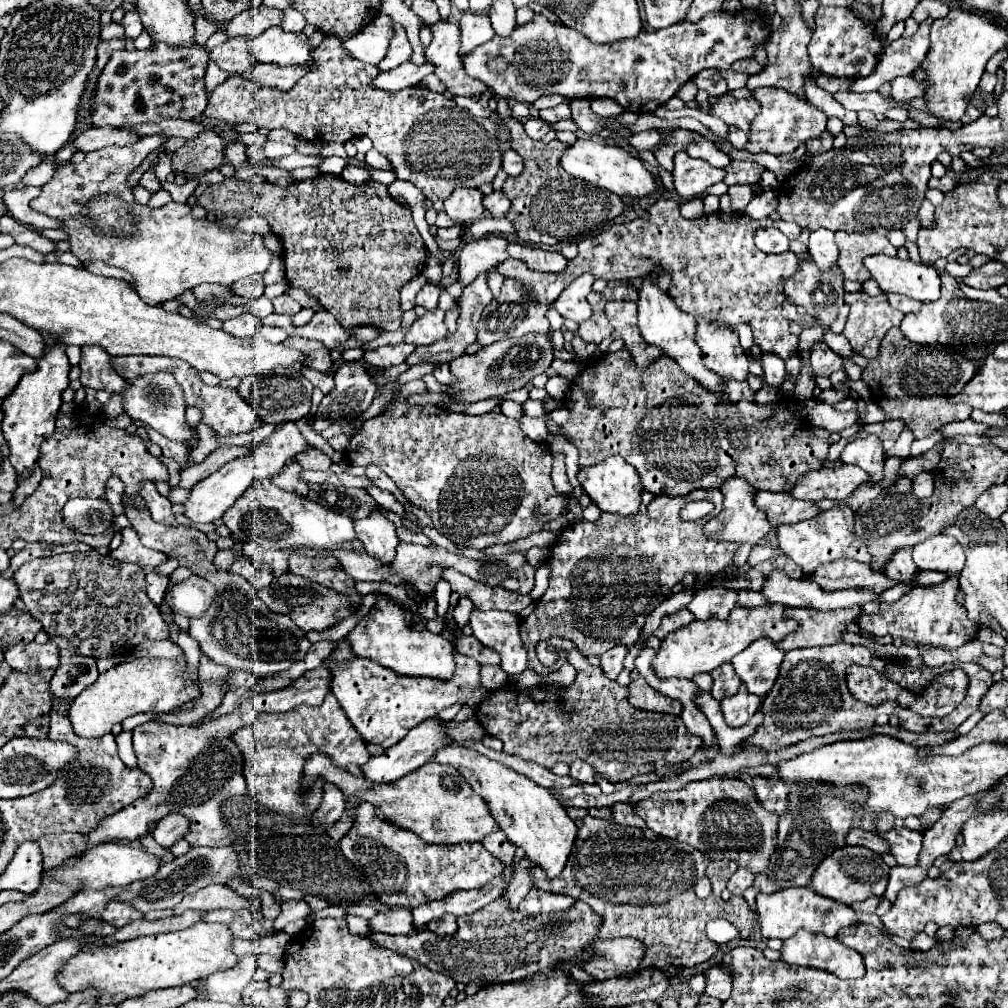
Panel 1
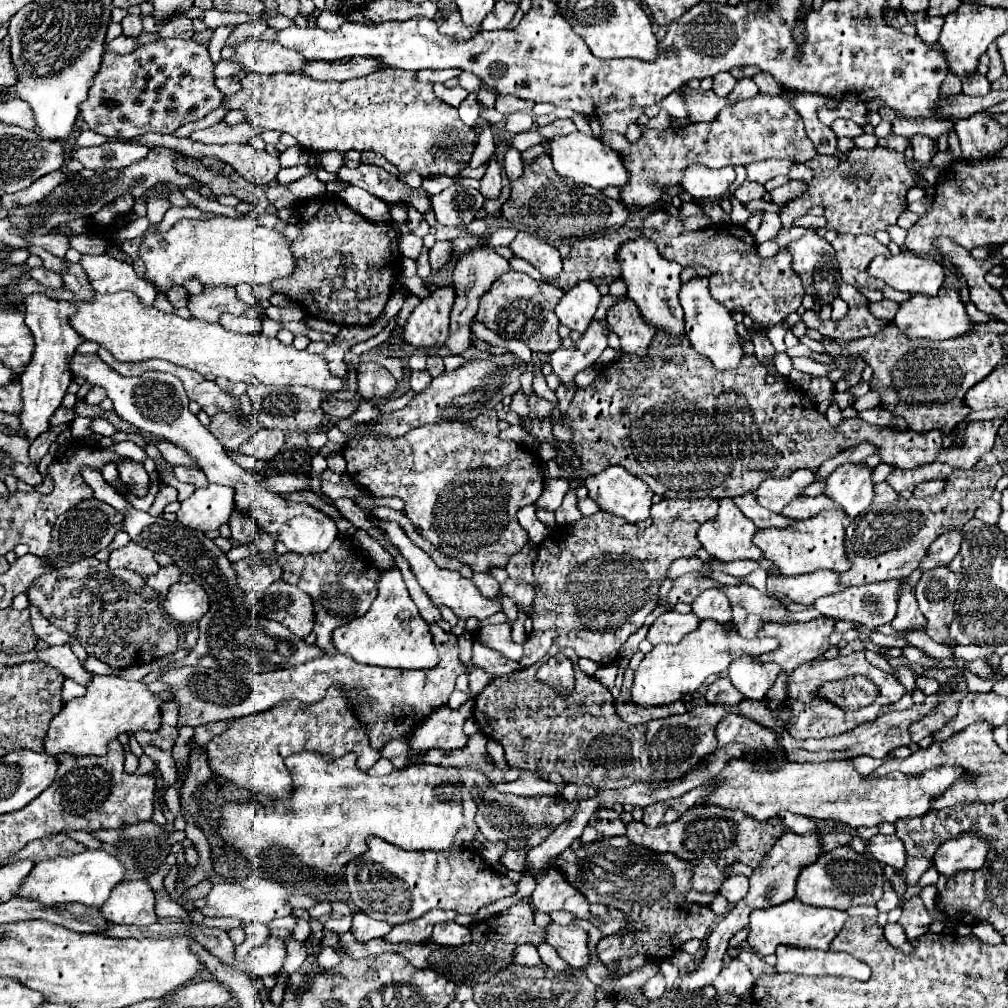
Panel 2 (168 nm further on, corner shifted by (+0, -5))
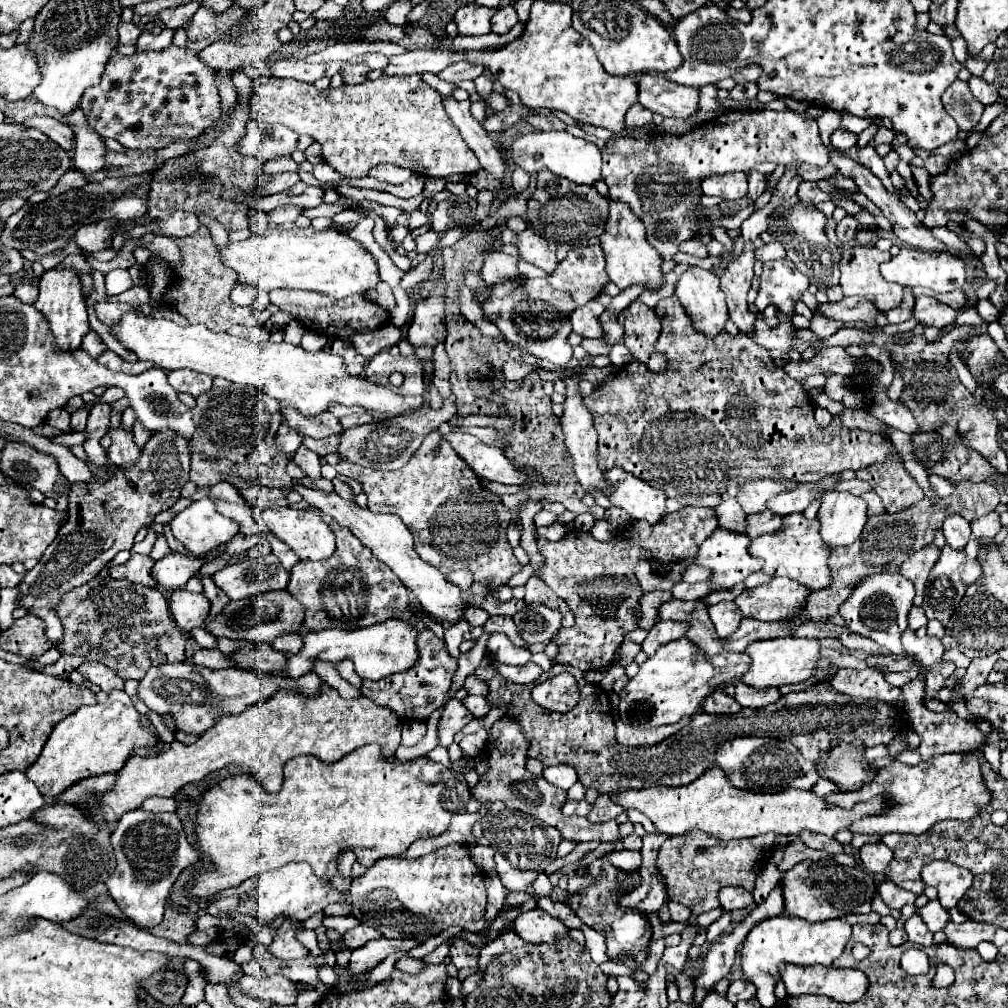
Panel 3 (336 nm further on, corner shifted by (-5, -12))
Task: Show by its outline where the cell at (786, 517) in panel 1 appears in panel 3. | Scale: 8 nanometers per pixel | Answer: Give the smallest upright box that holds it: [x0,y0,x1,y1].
[716,499,748,531]

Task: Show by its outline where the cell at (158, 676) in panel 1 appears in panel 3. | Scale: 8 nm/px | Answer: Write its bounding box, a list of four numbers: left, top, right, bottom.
[26,689,158,797]

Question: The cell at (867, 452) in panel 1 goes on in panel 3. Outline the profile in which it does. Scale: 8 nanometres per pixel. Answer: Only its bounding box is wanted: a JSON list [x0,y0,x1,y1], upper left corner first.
[820,491,868,547]

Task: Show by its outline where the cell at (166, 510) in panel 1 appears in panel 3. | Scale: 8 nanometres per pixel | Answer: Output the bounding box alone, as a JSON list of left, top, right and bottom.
[108,427,140,467]

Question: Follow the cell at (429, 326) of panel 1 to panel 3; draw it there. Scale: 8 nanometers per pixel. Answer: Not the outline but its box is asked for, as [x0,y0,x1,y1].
[406,297,446,349]

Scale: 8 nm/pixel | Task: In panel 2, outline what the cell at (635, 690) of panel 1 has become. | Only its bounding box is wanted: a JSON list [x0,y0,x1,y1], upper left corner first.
[615,668,685,726]

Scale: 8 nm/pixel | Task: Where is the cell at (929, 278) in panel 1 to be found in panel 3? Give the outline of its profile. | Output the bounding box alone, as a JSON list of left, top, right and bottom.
[880,249,966,293]

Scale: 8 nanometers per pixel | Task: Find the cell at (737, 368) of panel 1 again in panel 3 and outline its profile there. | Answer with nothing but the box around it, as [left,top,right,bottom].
[676,265,728,339]

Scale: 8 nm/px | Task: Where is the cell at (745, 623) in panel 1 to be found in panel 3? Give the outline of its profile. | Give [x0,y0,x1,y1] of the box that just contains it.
[620,635,714,727]

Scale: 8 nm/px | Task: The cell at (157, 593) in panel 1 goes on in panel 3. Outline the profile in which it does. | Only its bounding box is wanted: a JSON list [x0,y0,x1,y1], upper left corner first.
[152,553,210,589]

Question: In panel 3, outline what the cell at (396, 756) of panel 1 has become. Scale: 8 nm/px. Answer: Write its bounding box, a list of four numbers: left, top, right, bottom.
[438,699,474,747]

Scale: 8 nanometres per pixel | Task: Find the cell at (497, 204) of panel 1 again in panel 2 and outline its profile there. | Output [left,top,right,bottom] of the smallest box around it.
[479,152,501,198]

